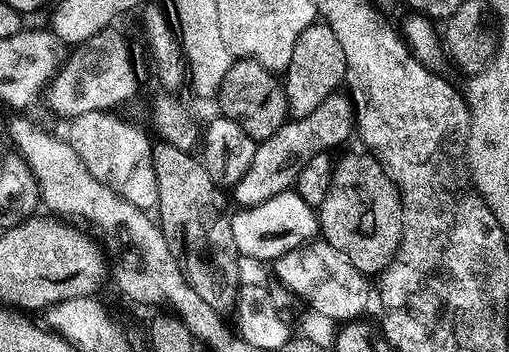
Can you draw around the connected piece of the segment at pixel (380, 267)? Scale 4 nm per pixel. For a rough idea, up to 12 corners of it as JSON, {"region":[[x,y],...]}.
{"region":[[378,162],[318,203],[319,234],[364,276],[403,235],[399,190]]}

